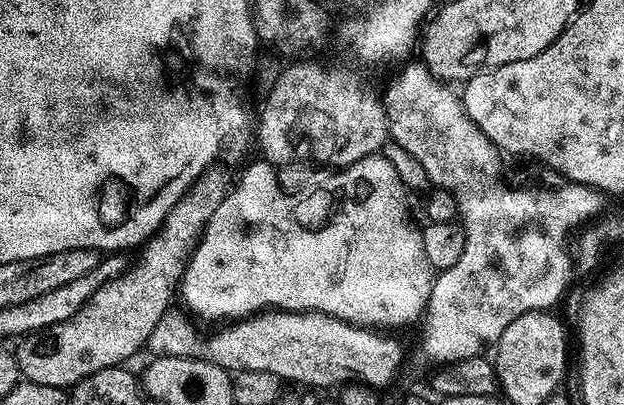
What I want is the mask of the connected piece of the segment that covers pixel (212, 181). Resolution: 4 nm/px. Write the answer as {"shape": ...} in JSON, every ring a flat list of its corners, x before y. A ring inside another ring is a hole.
{"shape":[[212,166,173,207,169,217,165,217,165,221,159,226,158,232,147,240,145,244,147,252,140,261,138,259,134,262,126,274,99,289,90,302,84,305,73,318,58,323,53,328,55,343,39,343,36,347,27,347,23,352,18,352,19,370,26,382,70,389,103,367,126,364,128,362,126,359,150,340,153,329,157,329,157,321,161,321,161,317,166,315,172,306,171,298,176,298,177,284,183,278,183,270,187,268,187,262,191,260,191,254,199,244,203,230,207,228,213,213,217,213,217,205,225,201,228,191,233,186,233,175,231,179,230,173,219,166]]}

